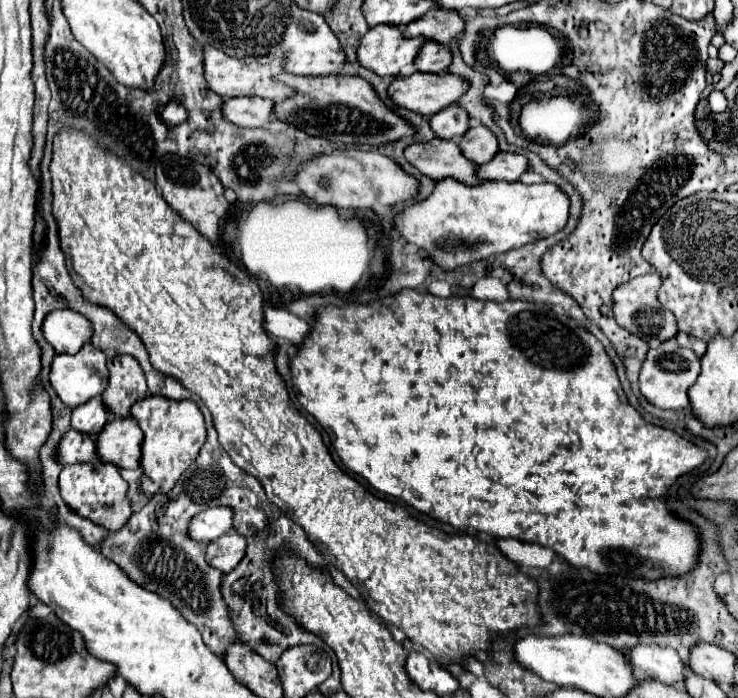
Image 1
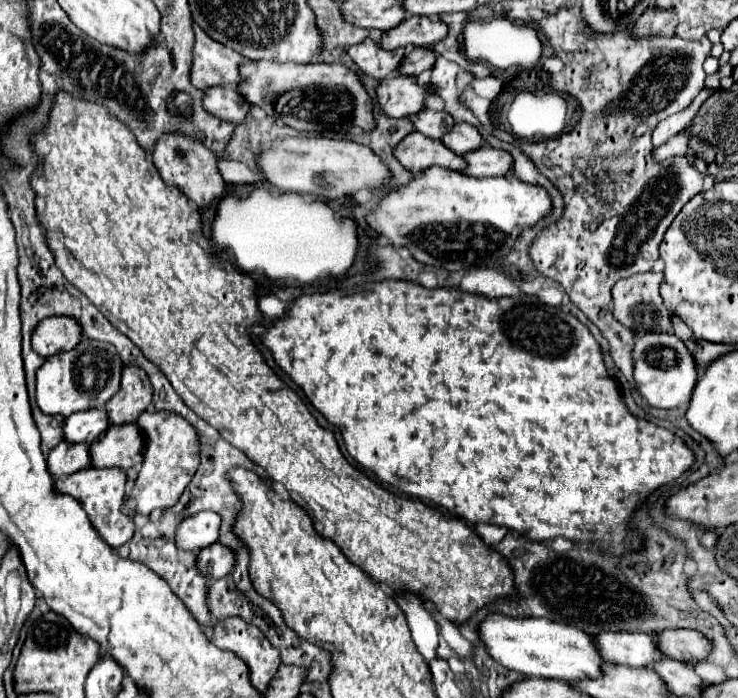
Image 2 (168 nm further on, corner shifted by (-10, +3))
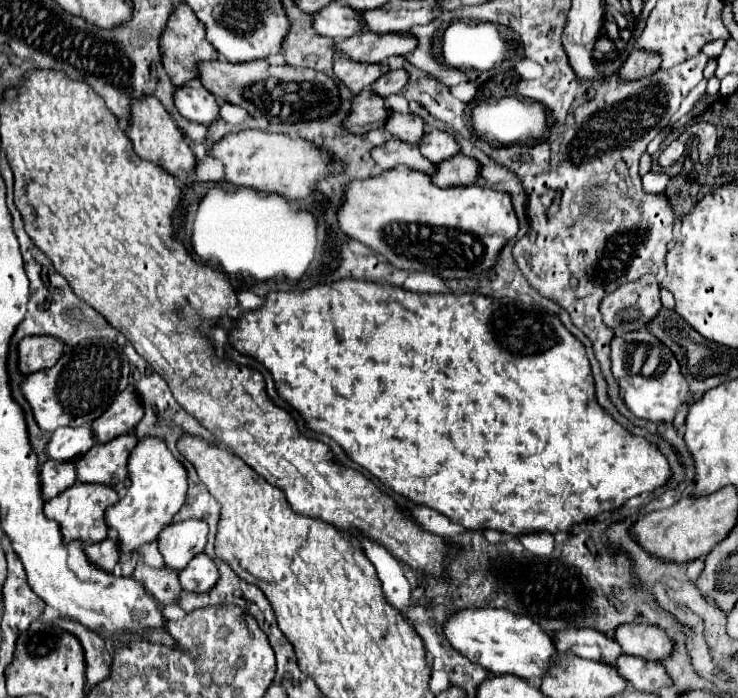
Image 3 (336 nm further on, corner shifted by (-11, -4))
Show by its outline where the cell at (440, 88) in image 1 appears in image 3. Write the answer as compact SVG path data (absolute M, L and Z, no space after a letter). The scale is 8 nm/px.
M363 90L353 98L353 106L343 120L343 126L353 134L365 134L369 130L381 128L391 112L385 108L381 96L373 96L371 90Z

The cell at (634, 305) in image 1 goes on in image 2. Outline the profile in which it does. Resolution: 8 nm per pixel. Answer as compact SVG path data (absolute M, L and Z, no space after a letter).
M638 273L626 279L620 279L612 289L612 303L614 303L614 317L628 329L634 329L638 333L668 333L672 331L670 311L664 307L662 297L658 293L658 287L662 283L662 273Z

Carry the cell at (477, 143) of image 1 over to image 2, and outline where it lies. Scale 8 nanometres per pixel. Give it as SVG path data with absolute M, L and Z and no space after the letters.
M458 123L452 127L452 131L448 131L442 137L442 143L452 149L458 155L466 155L474 149L480 149L482 145L486 145L486 141L482 139L482 135L478 133L478 129L470 123Z

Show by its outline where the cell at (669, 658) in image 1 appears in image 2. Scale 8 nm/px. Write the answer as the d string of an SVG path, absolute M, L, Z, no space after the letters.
M600 633L594 641L602 657L616 665L652 667L666 659L656 641L644 633Z

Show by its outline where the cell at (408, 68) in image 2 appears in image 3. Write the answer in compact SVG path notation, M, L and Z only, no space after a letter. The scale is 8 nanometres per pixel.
M401 68L401 70L395 70L395 72L387 72L383 74L379 80L375 80L375 84L371 86L371 90L381 96L381 98L387 98L389 94L397 94L401 92L401 88L409 82L409 74Z

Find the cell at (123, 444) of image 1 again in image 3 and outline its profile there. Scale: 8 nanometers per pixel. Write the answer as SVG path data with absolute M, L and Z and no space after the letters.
M133 434L117 436L111 444L95 444L85 456L75 460L79 482L115 486L123 482L127 474L127 460L131 450L137 446Z

